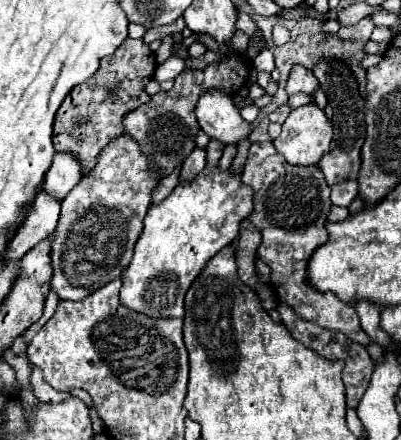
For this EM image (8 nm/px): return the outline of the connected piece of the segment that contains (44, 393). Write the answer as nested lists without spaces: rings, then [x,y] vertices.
[[[34,368],[30,382],[32,382],[32,388],[34,388],[36,398],[40,398],[42,402],[58,404],[58,402],[64,402],[66,398],[70,398],[70,394],[66,394],[66,392],[54,392],[54,390],[42,380],[42,372],[40,372],[38,368]]]

